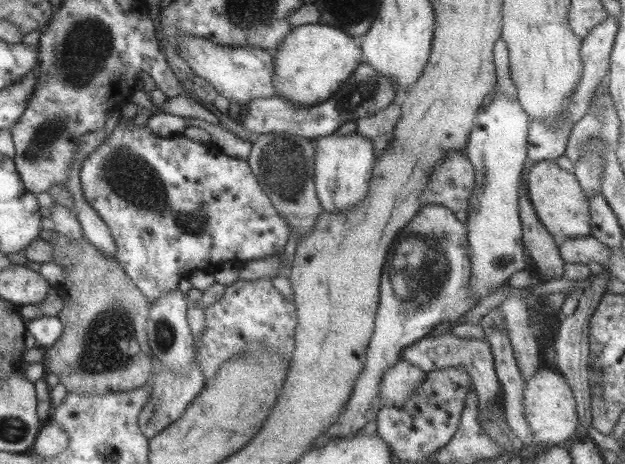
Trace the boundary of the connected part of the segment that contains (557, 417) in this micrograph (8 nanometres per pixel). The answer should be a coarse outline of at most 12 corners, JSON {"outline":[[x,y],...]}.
{"outline":[[540,367],[525,383],[524,413],[548,448],[579,432],[574,392]]}

